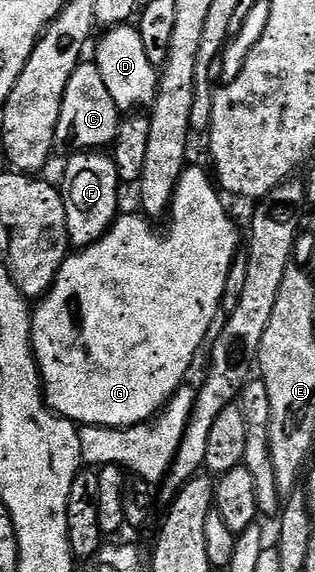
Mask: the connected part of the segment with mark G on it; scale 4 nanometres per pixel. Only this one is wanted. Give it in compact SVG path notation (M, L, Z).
M194 163L187 164L178 180L178 186L174 192L174 202L170 204L168 214L170 226L167 227L166 234L157 233L150 226L153 224L145 216L119 216L110 226L110 230L95 245L90 245L81 251L71 252L67 256L66 262L60 267L60 271L46 296L35 304L38 306L33 306L30 318L30 343L34 346L34 360L38 362L38 371L42 375L42 392L46 404L59 417L67 417L77 426L95 425L100 428L126 429L144 425L151 419L158 417L160 411L169 403L170 397L187 380L186 372L189 371L194 356L201 351L202 344L204 344L204 349L216 322L219 320L218 308L222 305L222 296L227 296L228 293L226 288L228 275L232 271L232 263L234 258L239 256L240 246L244 241L243 234L241 237L237 227L230 222L230 213L226 210L225 203L222 202L224 200L223 194L212 180L211 174L207 170L206 173Z

